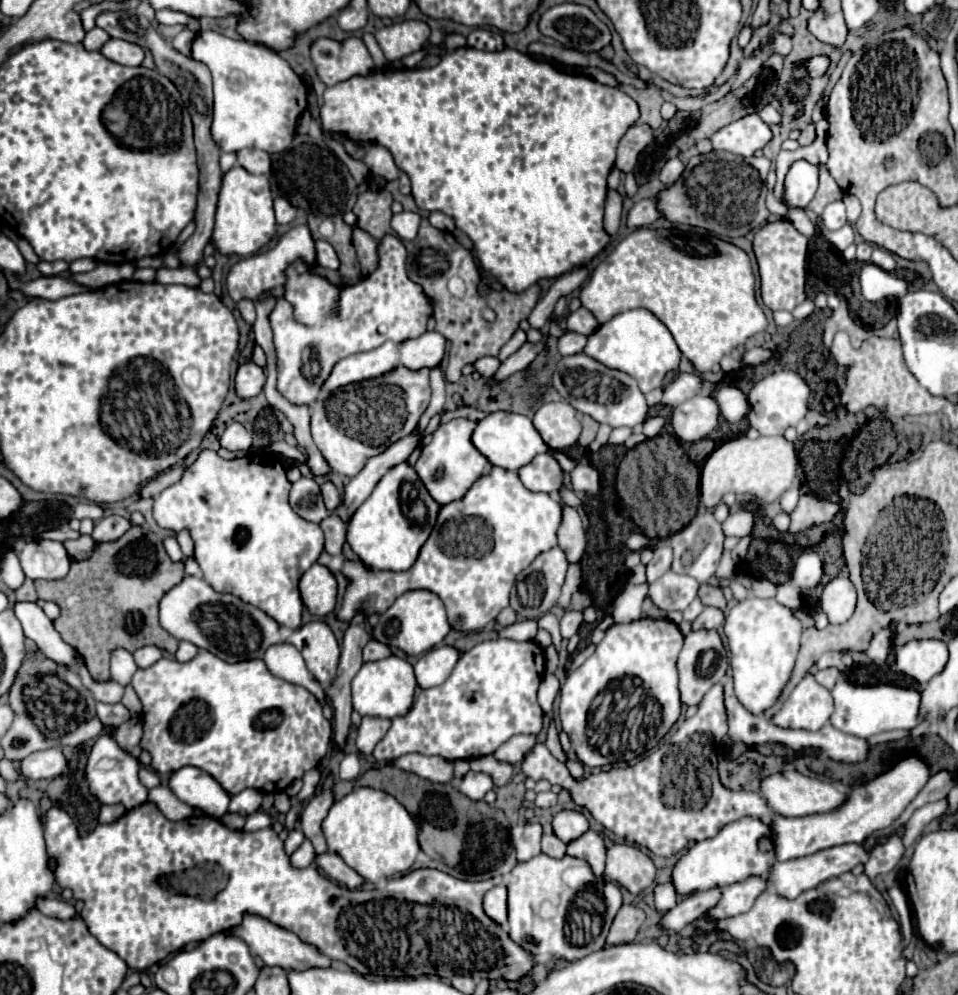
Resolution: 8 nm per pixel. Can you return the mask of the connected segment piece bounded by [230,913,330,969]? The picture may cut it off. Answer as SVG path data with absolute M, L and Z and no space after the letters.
M244 913L242 923L238 927L234 927L230 933L234 937L242 939L250 947L250 953L254 957L260 957L268 967L276 965L276 967L282 967L282 969L306 969L306 967L328 967L330 965L330 959L326 955L322 955L316 947L310 947L308 943L302 943L298 939L298 935L270 923L268 919L264 919L260 915Z

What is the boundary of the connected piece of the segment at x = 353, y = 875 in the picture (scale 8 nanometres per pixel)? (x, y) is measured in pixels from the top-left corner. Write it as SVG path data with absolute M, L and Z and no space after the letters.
M336 853L316 855L314 865L320 867L330 879L334 879L334 881L338 881L338 883L350 887L350 889L356 889L356 887L360 887L360 885L364 883L364 879L362 879L354 869L350 869L350 867L342 861L342 857L338 857Z

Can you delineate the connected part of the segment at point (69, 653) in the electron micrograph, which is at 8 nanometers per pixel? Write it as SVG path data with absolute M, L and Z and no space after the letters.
M18 601L14 603L14 613L18 617L18 621L22 623L24 635L28 639L34 641L34 645L48 657L54 659L56 663L68 665L68 667L76 667L76 657L74 657L74 649L64 643L58 635L58 631L54 629L52 621L44 615L42 607L38 607L32 601Z

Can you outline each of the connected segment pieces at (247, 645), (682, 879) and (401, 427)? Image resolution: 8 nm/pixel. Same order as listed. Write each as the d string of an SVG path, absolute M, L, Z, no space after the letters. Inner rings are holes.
M192 575L184 577L160 599L160 625L176 639L190 641L228 663L260 659L270 645L282 641L280 625L264 611L234 595L218 593L204 579Z
M742 817L734 823L728 823L722 827L722 831L714 839L706 839L702 843L696 843L682 859L674 865L672 883L680 895L690 895L696 891L710 889L714 885L726 887L738 881L744 881L750 875L762 875L768 873L770 867L776 863L776 855L772 853L760 853L758 851L758 839L764 835L772 835L772 827L762 823L758 817Z
M396 367L380 377L350 383L324 399L316 399L312 403L312 439L332 471L336 471L338 475L354 477L366 465L366 461L382 453L388 443L410 435L416 429L418 419L426 411L428 403L430 371ZM348 423L356 423L352 437L344 431L344 425Z

